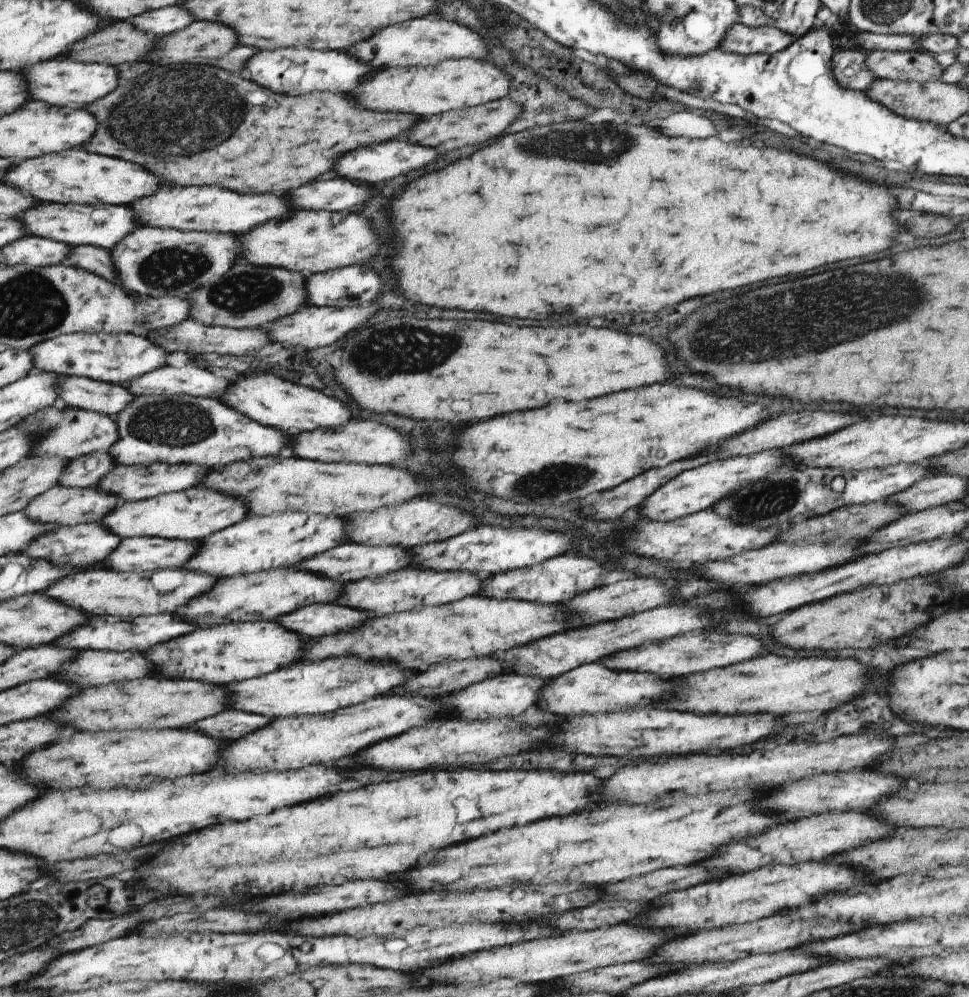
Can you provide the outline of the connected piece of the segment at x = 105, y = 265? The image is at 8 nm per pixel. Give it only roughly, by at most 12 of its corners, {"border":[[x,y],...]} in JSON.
{"border":[[91,244],[71,246],[64,264],[123,288],[111,256]]}

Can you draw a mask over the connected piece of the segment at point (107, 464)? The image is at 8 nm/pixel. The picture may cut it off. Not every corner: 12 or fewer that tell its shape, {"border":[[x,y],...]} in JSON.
{"border":[[104,451],[68,460],[65,488],[93,487],[115,465]]}

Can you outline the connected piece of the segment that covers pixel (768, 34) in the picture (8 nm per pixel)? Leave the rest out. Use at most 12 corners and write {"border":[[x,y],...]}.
{"border":[[773,26],[725,28],[721,52],[773,54],[796,38]]}

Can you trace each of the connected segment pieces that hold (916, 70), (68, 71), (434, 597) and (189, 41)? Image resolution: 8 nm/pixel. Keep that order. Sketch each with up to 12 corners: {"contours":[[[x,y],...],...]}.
{"contours":[[[872,50],[865,66],[874,79],[939,81],[927,51]],[[49,60],[23,70],[33,100],[87,108],[119,79],[114,66]],[[433,570],[347,582],[339,606],[391,614],[473,596],[488,576]],[[194,21],[155,37],[147,62],[180,66],[221,58],[237,34],[216,22]]]}

